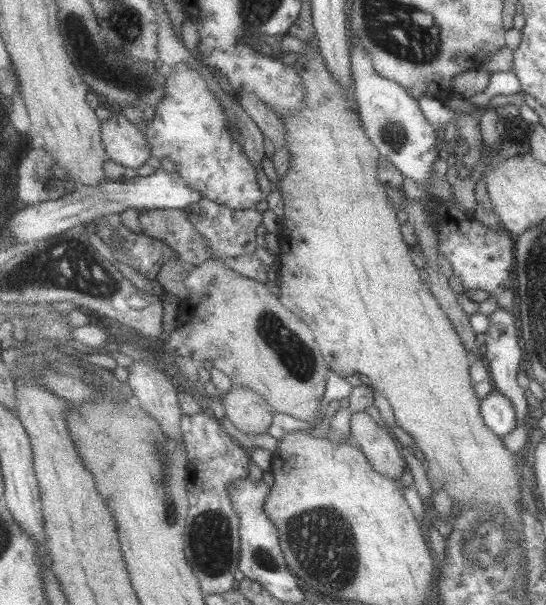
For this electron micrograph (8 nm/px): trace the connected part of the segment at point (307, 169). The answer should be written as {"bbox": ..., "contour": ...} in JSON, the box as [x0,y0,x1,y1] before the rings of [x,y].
{"bbox":[275,40,523,531],"contour":[[[307,40],[304,50],[300,54],[294,54],[293,57],[295,57],[293,63],[287,63],[286,56],[282,58],[285,64],[293,68],[298,77],[301,78],[301,84],[303,84],[305,92],[300,108],[280,117],[282,129],[285,132],[284,146],[288,149],[290,159],[286,172],[278,181],[278,185],[280,185],[278,192],[283,201],[283,216],[278,219],[277,224],[277,239],[280,242],[280,249],[275,255],[275,266],[276,272],[281,275],[281,281],[277,284],[279,287],[277,299],[297,319],[301,319],[301,322],[309,327],[320,355],[329,370],[343,378],[357,371],[357,373],[365,375],[370,380],[372,387],[385,397],[391,406],[396,425],[412,437],[418,450],[425,456],[423,466],[425,467],[427,479],[432,483],[433,492],[445,490],[452,499],[452,509],[455,511],[459,509],[459,512],[460,510],[468,510],[477,504],[497,506],[498,510],[502,511],[502,514],[509,516],[509,525],[514,527],[514,530],[519,531],[520,517],[518,517],[518,511],[521,509],[521,494],[518,481],[522,479],[520,471],[523,460],[520,454],[509,453],[506,447],[502,447],[500,437],[493,434],[483,424],[479,413],[480,400],[477,399],[469,379],[468,368],[471,358],[467,350],[463,348],[453,325],[447,320],[437,301],[431,296],[427,284],[423,280],[424,274],[415,267],[409,257],[411,246],[403,241],[401,232],[399,232],[400,225],[397,222],[397,212],[393,208],[393,204],[387,199],[385,194],[387,188],[380,182],[377,175],[377,164],[381,156],[378,154],[377,148],[365,135],[358,118],[358,112],[352,110],[348,95],[333,81],[334,77],[327,69],[319,47],[318,50],[314,50],[311,47],[310,40]]]}

